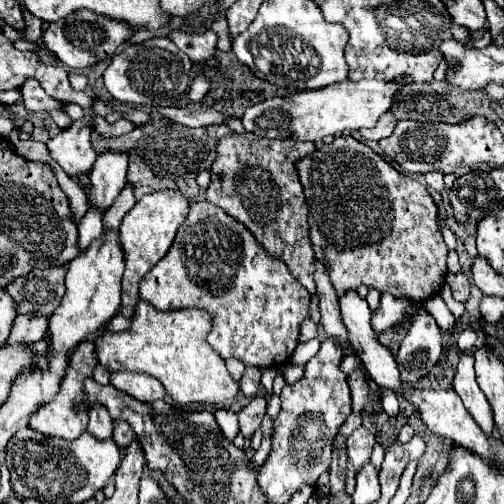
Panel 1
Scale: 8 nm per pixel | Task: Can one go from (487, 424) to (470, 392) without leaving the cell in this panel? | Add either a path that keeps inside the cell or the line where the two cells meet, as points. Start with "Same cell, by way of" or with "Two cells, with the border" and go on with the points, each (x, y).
Same cell, by way of (476, 408)

